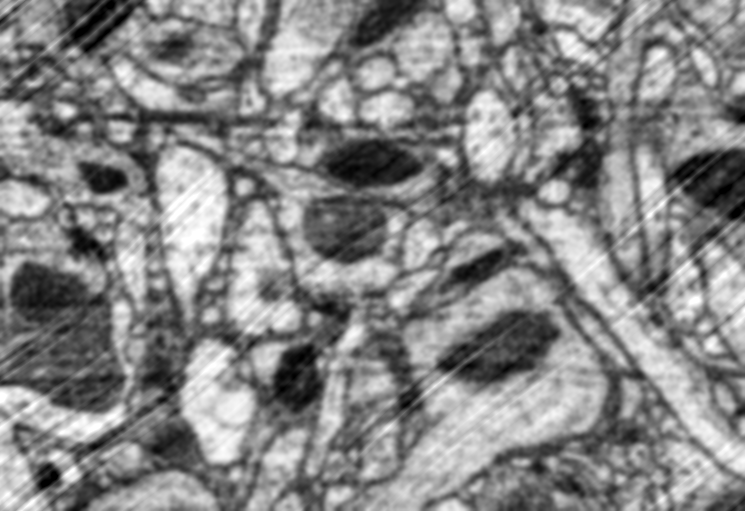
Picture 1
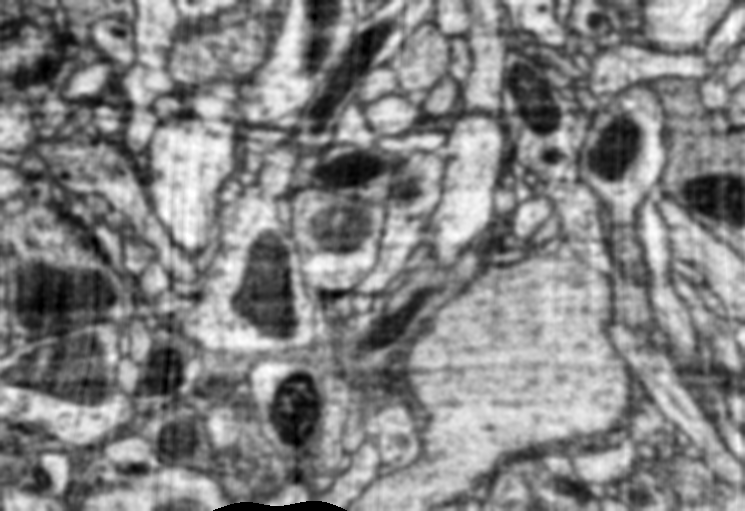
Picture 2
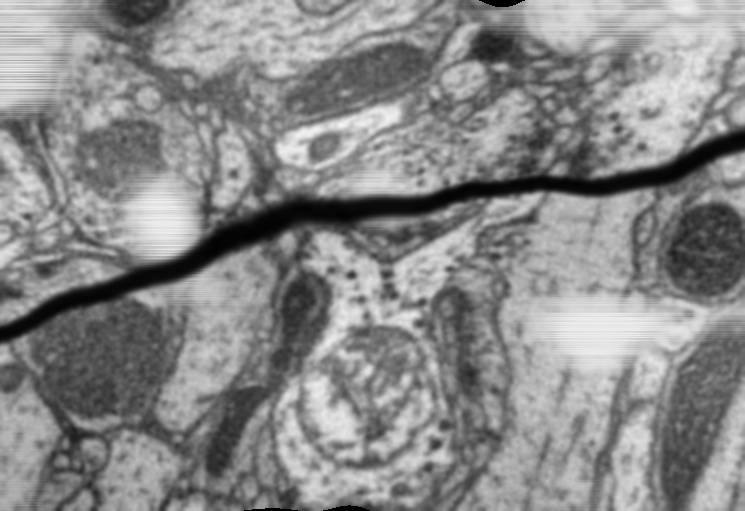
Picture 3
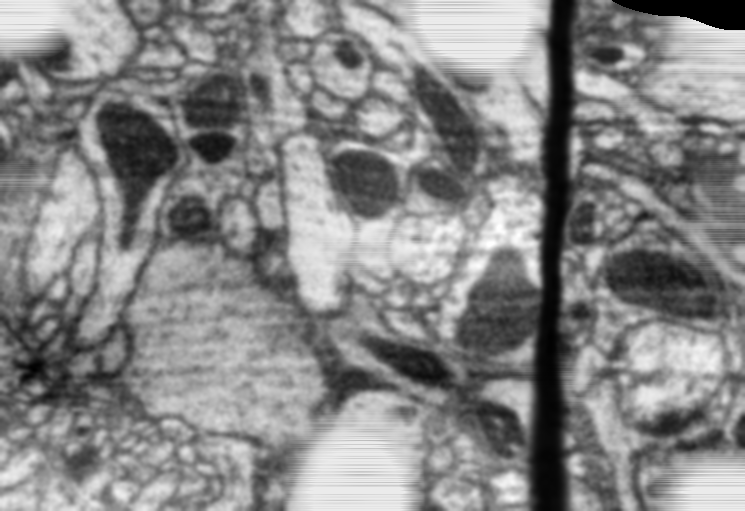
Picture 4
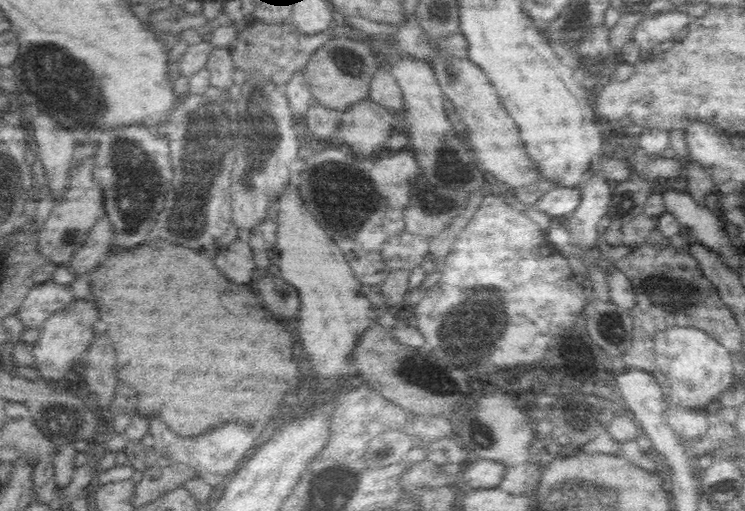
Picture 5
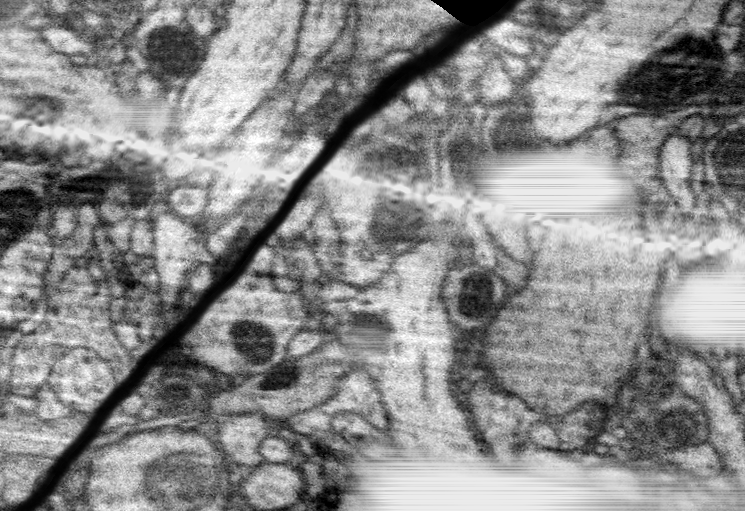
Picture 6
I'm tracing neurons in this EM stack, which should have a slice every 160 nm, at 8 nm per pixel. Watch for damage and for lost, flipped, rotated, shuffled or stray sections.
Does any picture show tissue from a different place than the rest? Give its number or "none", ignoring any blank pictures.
3

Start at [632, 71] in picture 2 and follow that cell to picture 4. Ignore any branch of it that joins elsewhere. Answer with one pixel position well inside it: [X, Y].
[170, 57]

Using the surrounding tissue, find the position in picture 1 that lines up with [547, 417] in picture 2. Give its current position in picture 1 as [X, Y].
[536, 418]

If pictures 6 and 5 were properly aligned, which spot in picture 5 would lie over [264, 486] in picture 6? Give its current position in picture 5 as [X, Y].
[496, 504]

